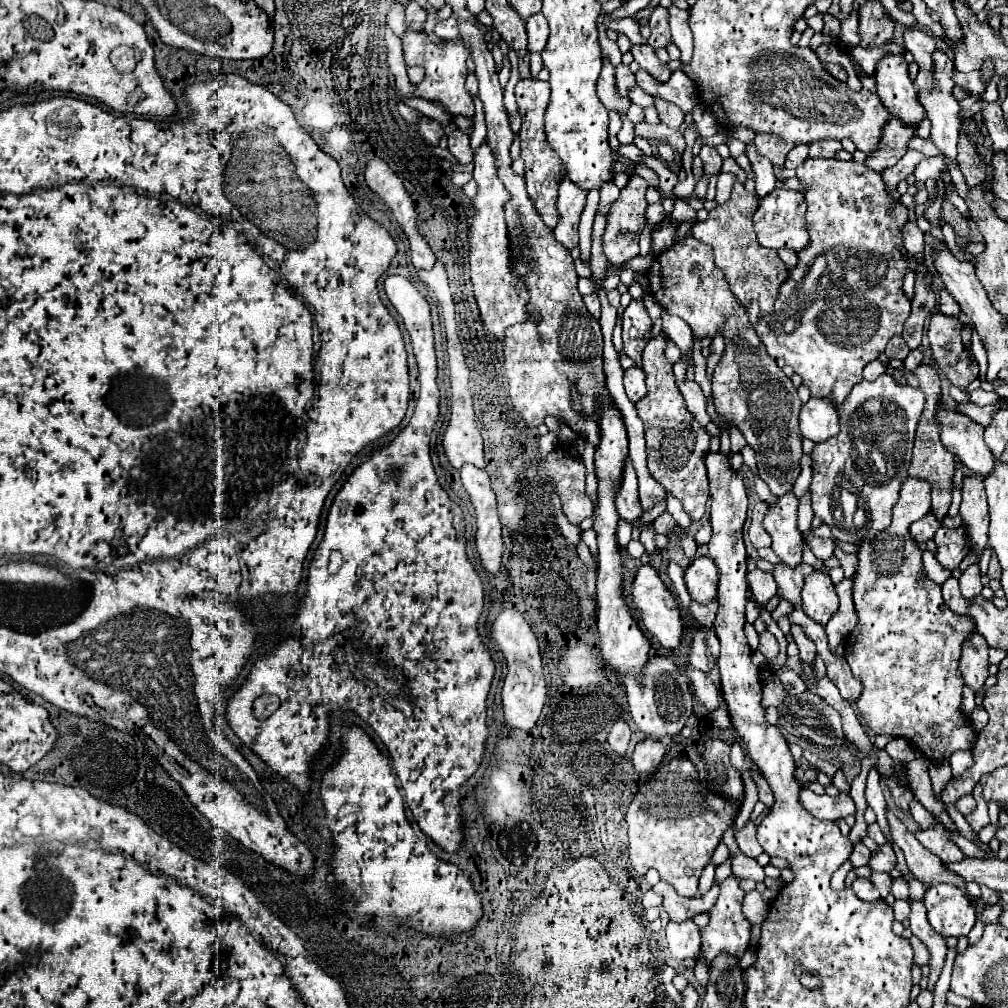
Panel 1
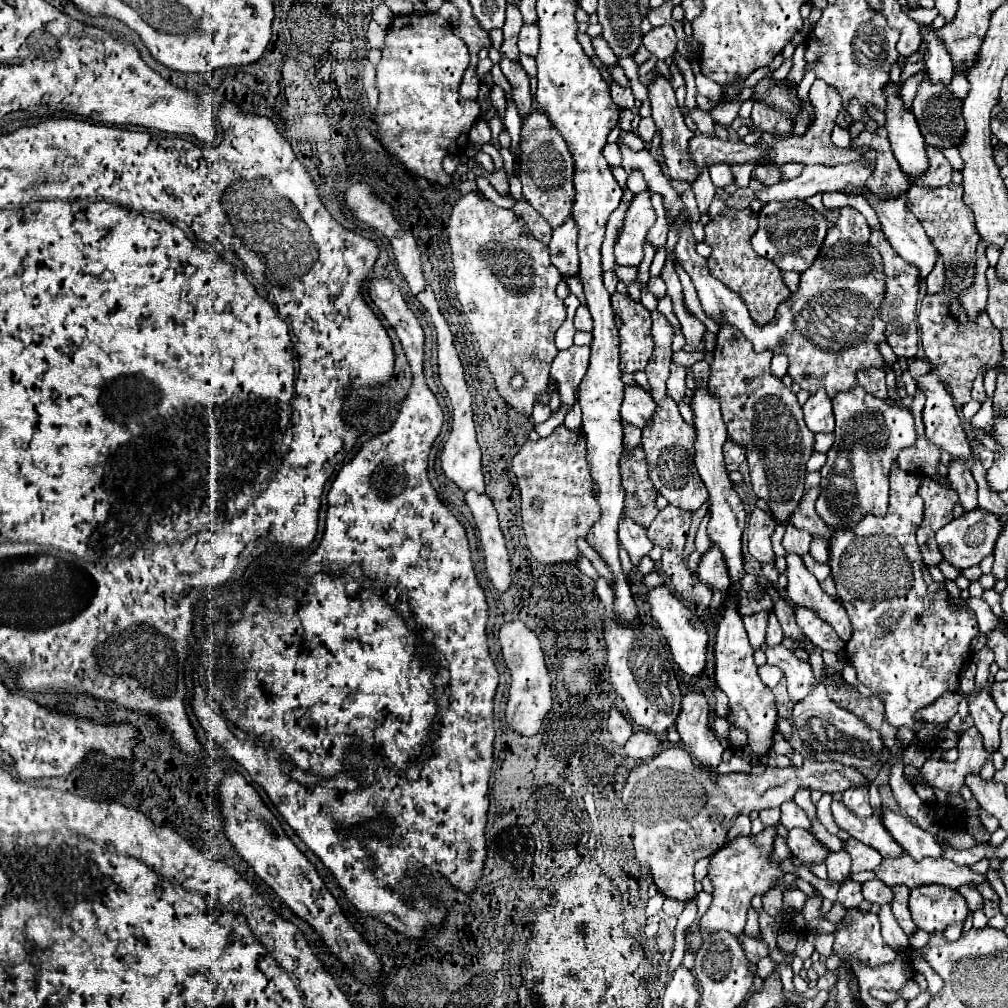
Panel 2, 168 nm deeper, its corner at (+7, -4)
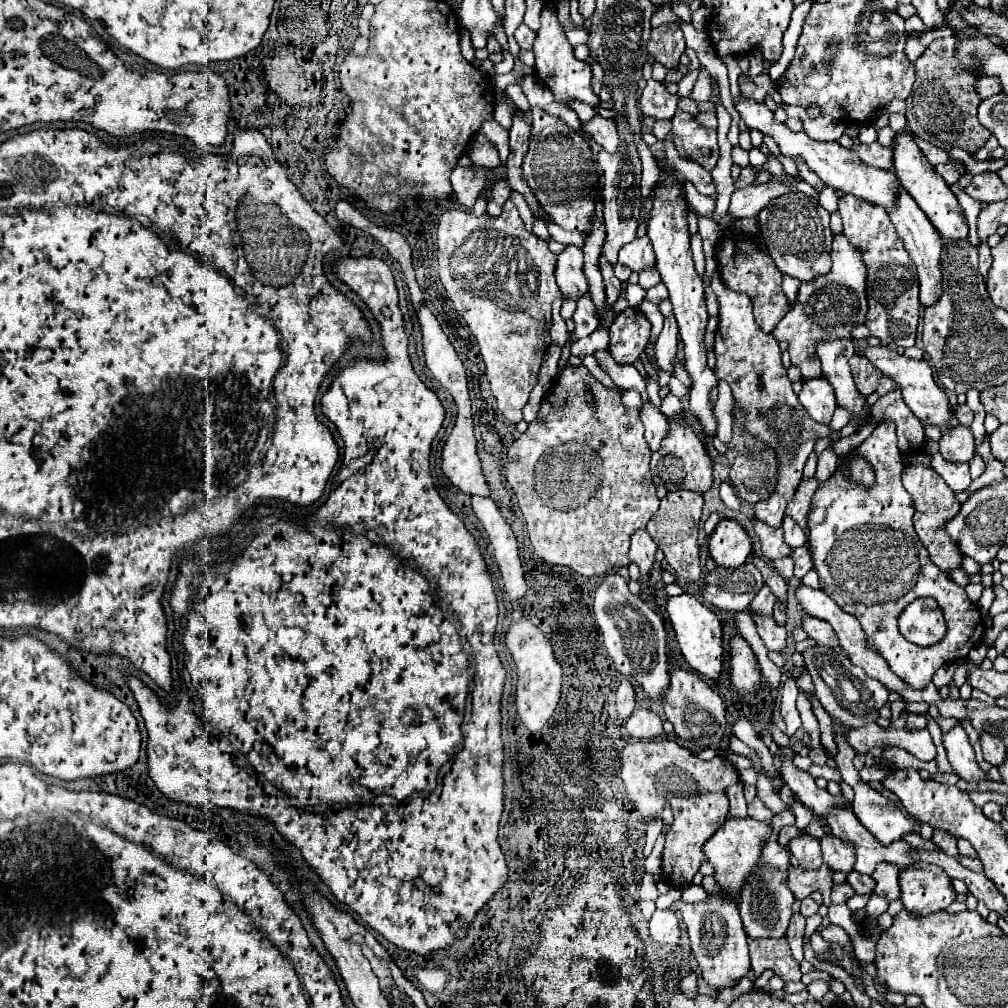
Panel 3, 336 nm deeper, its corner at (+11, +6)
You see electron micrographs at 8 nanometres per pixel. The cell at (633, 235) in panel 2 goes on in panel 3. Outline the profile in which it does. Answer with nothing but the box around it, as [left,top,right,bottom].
[619,235,655,273]

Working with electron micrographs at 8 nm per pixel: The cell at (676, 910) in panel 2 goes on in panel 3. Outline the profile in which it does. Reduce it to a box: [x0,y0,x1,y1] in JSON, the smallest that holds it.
[669,893,751,989]

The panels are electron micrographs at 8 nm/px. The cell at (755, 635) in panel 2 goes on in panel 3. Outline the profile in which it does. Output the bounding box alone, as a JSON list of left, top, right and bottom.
[747,585,775,617]

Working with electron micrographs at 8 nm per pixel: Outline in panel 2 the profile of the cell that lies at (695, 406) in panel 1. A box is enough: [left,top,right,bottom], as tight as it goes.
[667,363,685,403]

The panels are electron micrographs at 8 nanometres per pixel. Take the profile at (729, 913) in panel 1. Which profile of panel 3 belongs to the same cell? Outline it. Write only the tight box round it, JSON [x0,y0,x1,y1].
[703,817,769,901]

